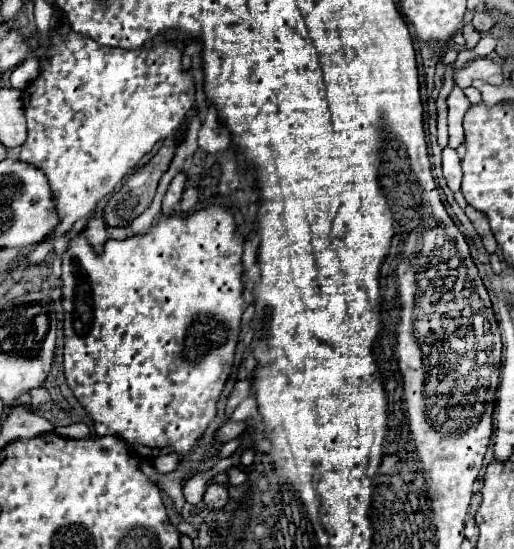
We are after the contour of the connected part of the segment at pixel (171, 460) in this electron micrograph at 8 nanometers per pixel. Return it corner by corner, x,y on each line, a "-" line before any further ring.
167,453
167,455
159,455
153,465
159,475
165,475
165,473
171,473
177,467
177,463
179,463
179,457
175,453

